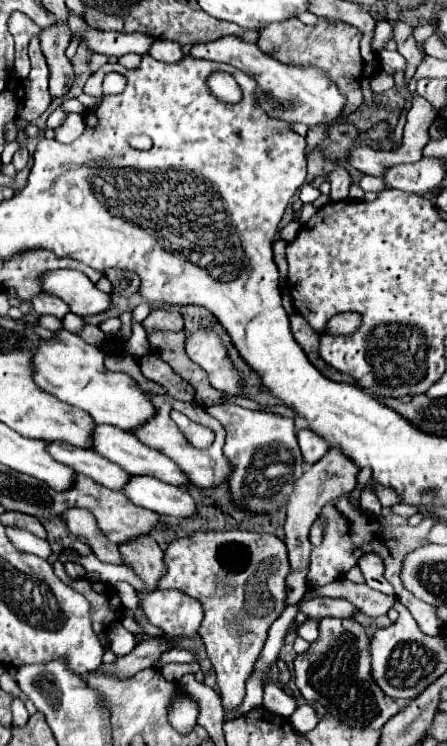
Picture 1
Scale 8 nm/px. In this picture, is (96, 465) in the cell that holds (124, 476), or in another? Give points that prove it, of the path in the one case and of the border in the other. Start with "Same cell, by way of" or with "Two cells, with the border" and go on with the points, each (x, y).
Same cell, by way of (107, 479)

